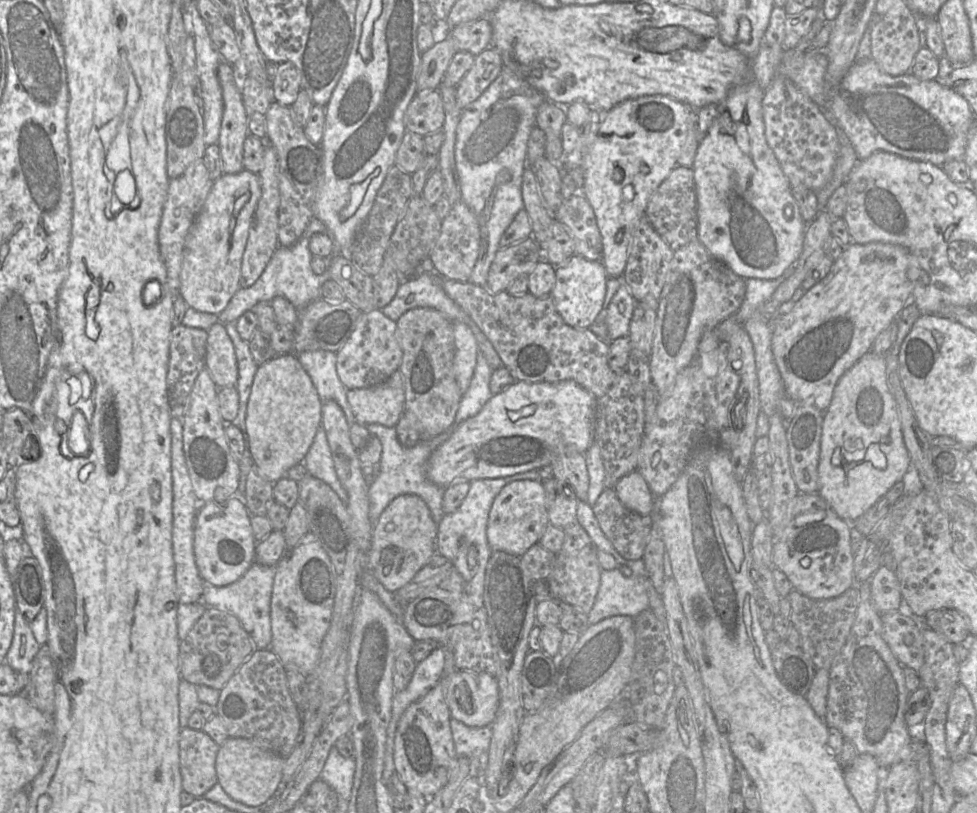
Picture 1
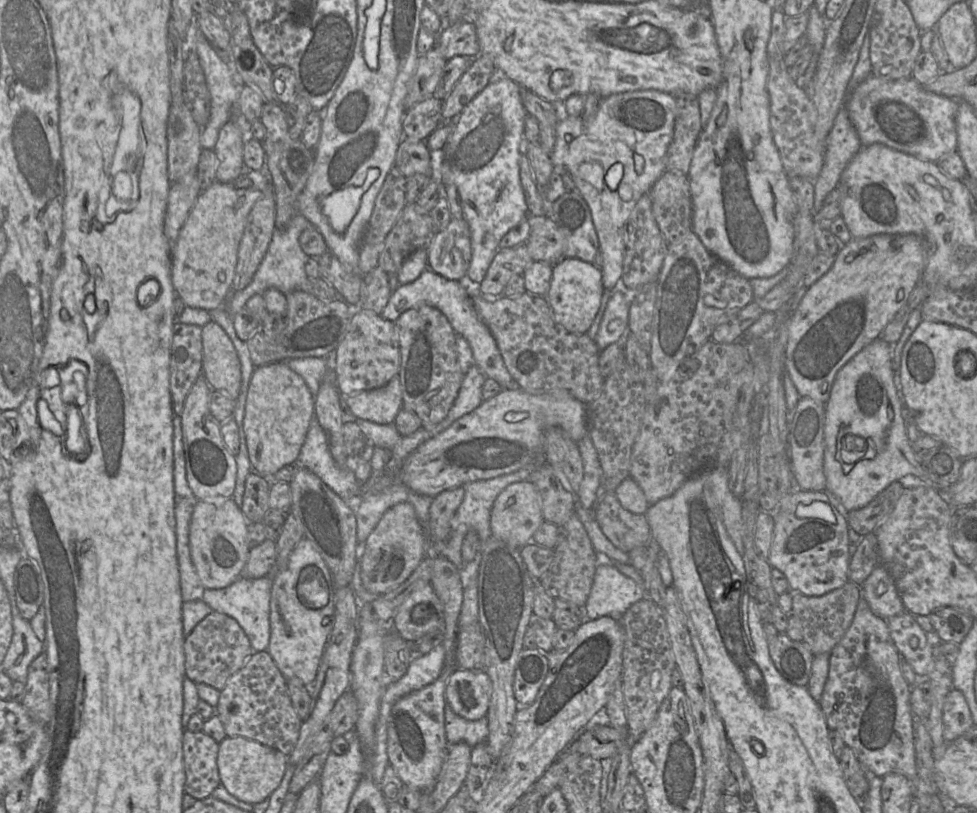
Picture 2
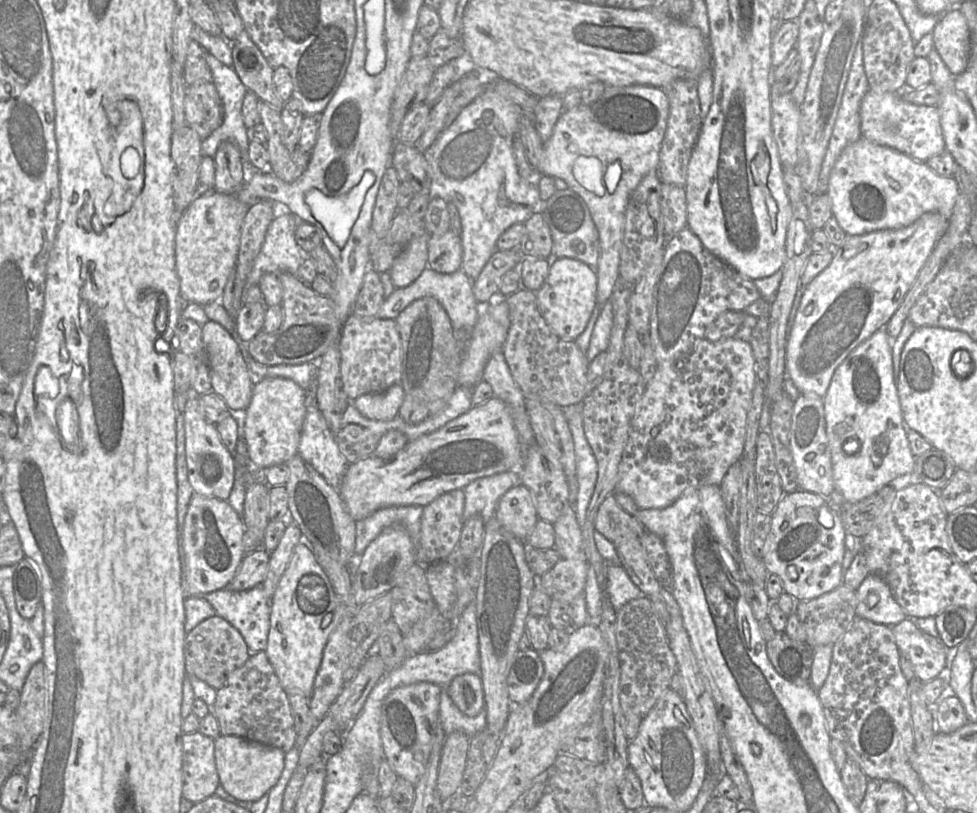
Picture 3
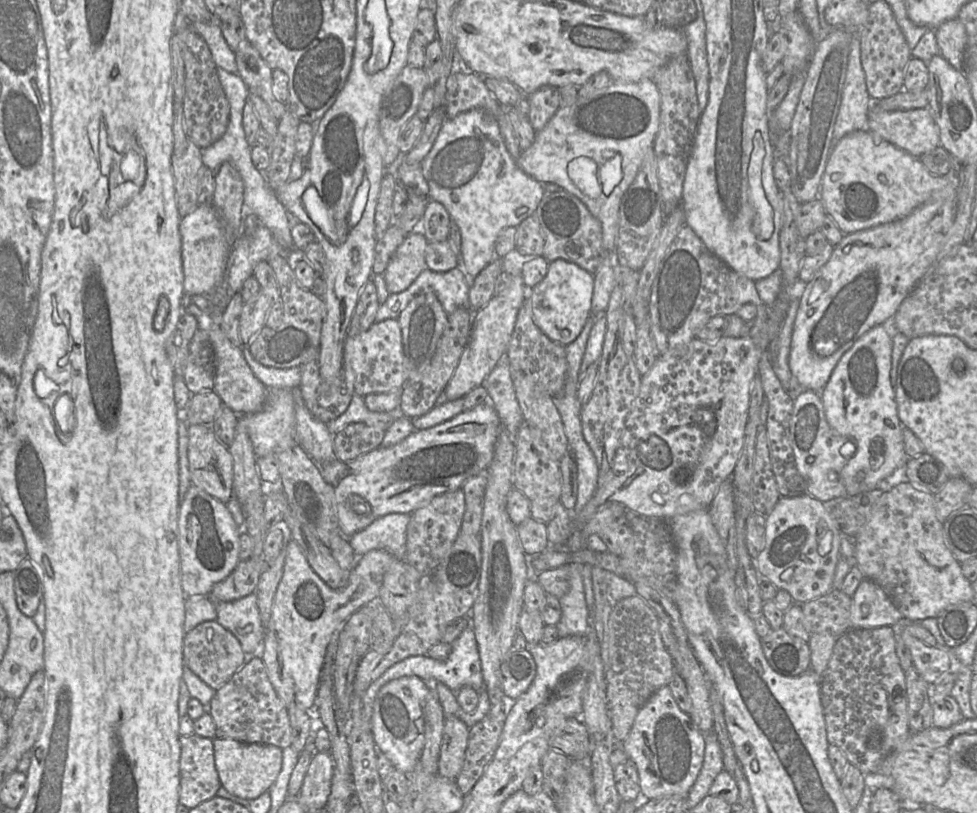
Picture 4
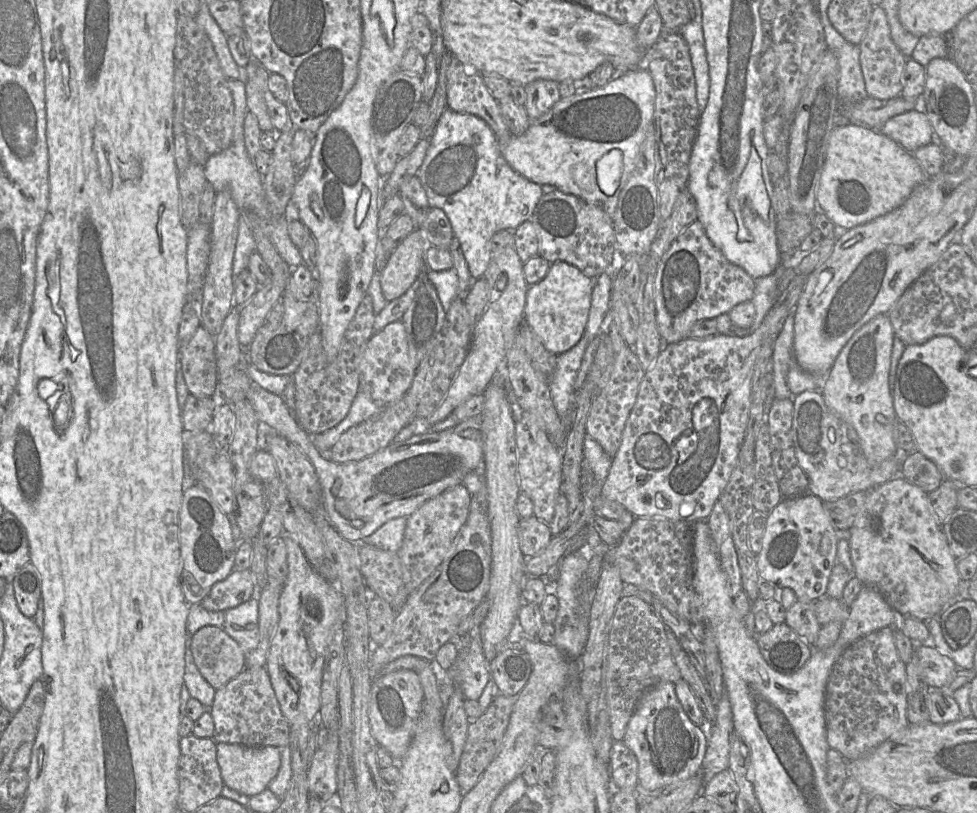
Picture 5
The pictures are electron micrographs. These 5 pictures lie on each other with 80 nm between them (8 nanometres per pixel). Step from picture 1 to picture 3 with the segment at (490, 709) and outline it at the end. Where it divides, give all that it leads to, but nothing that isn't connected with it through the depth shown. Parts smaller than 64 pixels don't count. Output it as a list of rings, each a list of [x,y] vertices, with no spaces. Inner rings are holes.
[[[466,673],[456,676],[446,691],[466,716],[476,716],[485,706],[482,681],[478,674]]]

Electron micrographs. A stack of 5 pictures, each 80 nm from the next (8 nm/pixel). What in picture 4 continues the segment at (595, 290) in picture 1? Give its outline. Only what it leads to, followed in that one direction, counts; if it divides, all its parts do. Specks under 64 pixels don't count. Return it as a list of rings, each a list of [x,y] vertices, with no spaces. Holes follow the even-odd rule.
[[[563,259],[550,262],[544,279],[532,289],[528,289],[527,299],[532,306],[535,324],[554,342],[565,347],[571,344],[592,314],[593,288],[593,274]]]

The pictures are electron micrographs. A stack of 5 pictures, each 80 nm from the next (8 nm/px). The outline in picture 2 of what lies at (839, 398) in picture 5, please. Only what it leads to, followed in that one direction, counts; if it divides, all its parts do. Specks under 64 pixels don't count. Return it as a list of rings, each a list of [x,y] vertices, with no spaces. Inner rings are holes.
[[[881,337],[865,346],[837,372],[830,397],[825,404],[823,468],[826,477],[826,490],[837,496],[847,511],[865,507],[891,483],[899,482],[906,475],[914,475],[922,479],[927,486],[935,488],[935,483],[918,462],[918,456],[913,451],[907,437],[903,418],[905,406],[898,398],[898,380],[892,368],[894,347],[895,344],[889,344]],[[846,435],[865,439],[866,448],[859,451],[845,449],[843,442]],[[869,446],[874,446],[876,449],[876,456],[873,459],[864,458]]]

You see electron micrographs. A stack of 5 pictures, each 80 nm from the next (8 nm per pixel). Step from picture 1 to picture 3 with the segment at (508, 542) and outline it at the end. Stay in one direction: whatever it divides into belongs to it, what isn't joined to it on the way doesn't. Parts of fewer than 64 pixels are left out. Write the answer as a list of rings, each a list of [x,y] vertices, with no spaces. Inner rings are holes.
[[[523,484],[512,487],[500,498],[495,517],[521,541],[525,541],[539,520],[533,497]]]

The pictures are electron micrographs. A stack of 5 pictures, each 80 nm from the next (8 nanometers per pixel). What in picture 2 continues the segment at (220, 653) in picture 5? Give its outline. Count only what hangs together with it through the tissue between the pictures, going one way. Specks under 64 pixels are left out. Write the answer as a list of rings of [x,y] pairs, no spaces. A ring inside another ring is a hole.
[[[212,611],[184,639],[185,675],[195,683],[223,690],[228,678],[236,673],[255,652],[238,622],[223,613]]]

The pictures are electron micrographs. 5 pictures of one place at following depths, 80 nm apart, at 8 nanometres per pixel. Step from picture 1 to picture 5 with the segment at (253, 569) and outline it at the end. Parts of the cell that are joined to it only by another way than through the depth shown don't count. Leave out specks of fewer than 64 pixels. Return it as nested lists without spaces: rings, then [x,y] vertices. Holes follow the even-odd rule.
[[[252,597],[224,612],[224,631],[237,642],[245,654],[250,653],[259,642],[258,598]]]

